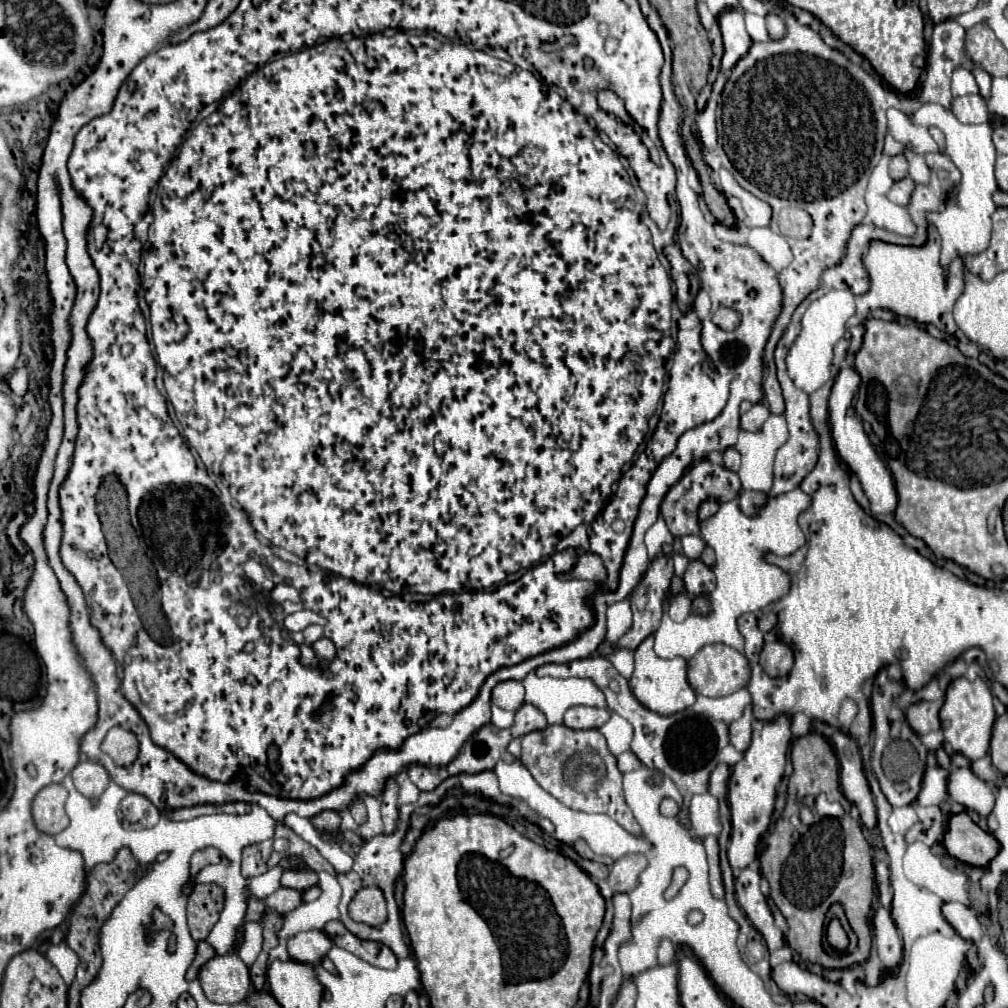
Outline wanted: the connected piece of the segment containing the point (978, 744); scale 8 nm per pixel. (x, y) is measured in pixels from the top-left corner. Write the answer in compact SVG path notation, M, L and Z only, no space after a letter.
M965 676L953 678L947 686L945 702L939 712L939 720L941 720L943 736L955 752L961 752L971 760L983 758L989 750L991 724L995 720L995 706L993 706L991 688L983 682L983 678L977 678L973 682L969 682Z

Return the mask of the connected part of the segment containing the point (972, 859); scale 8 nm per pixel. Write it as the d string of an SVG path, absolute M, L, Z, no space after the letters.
M967 812L949 818L943 844L949 856L971 866L985 866L999 850L999 842L989 832L981 830Z

